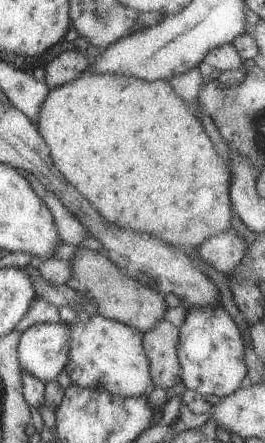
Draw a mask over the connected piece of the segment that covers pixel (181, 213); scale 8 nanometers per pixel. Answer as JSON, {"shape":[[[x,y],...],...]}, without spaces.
{"shape":[[[85,71],[73,82],[68,82],[49,91],[47,98],[41,105],[36,125],[49,147],[51,158],[57,170],[61,172],[67,182],[77,188],[81,196],[84,196],[107,222],[138,233],[150,234],[164,243],[170,243],[174,247],[186,250],[197,248],[209,237],[232,227],[233,207],[229,188],[232,176],[230,170],[225,165],[223,158],[217,153],[214,143],[207,135],[196,112],[173,90],[168,80],[146,81],[124,74],[91,74],[89,71]]]}

